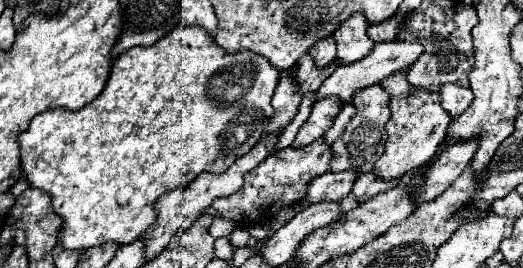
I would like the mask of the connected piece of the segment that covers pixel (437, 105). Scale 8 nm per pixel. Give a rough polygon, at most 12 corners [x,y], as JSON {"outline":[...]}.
{"outline":[[405,70],[381,80],[391,118],[373,174],[399,180],[437,154],[451,122]]}

